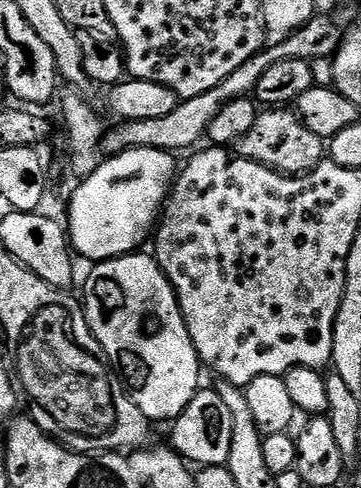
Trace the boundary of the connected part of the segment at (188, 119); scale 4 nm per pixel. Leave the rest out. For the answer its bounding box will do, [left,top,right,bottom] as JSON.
[102,16,343,156]

